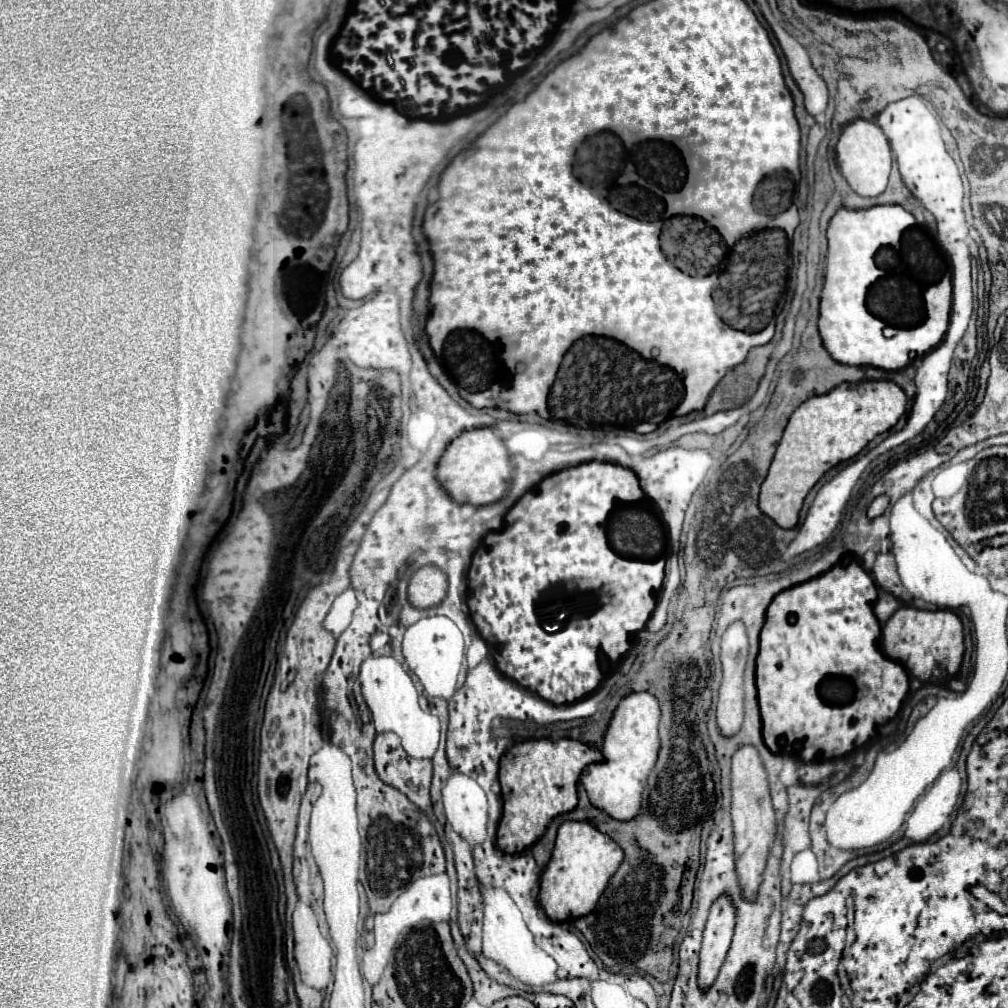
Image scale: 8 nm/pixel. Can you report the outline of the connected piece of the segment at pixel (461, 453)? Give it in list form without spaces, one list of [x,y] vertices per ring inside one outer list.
[[[481,427],[463,431],[457,439],[451,441],[439,459],[437,479],[457,503],[471,503],[479,507],[499,501],[509,491],[511,471],[511,459],[501,437],[491,427]]]

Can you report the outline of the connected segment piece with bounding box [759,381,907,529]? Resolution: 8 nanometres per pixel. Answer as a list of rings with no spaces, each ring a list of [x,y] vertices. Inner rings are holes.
[[[859,381],[859,383],[841,383],[835,389],[831,389],[825,395],[815,395],[801,403],[793,415],[789,417],[789,423],[785,427],[783,439],[775,451],[773,463],[769,467],[769,473],[761,485],[759,493],[759,509],[769,515],[779,527],[793,529],[799,519],[799,511],[803,507],[803,499],[807,491],[819,481],[819,477],[835,467],[841,461],[853,459],[875,435],[889,431],[899,417],[907,409],[907,395],[903,389],[893,381]]]

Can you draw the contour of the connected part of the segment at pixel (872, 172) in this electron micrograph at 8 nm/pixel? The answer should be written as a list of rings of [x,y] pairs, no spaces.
[[[855,119],[849,125],[843,127],[841,137],[835,147],[837,165],[851,189],[861,197],[877,197],[885,191],[887,179],[891,173],[891,149],[889,141],[883,135],[883,131],[877,127],[875,121],[867,119]]]

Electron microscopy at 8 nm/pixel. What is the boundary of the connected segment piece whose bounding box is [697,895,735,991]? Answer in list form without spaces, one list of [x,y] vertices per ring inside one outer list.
[[[719,897],[711,907],[707,927],[703,931],[703,947],[699,955],[699,975],[697,983],[701,991],[707,991],[711,983],[715,983],[719,969],[725,961],[727,949],[731,945],[735,927],[735,909],[729,897]]]

